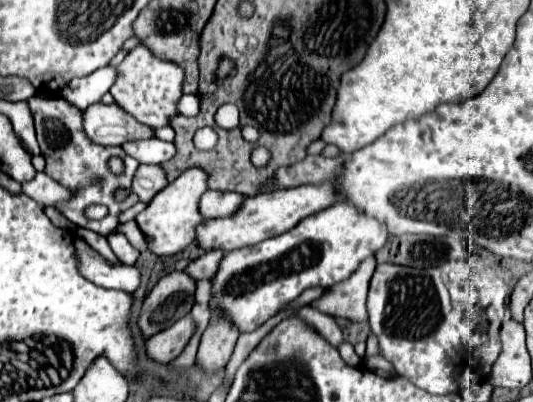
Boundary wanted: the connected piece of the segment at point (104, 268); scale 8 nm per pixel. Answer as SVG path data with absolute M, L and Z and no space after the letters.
M77 239L79 251L79 271L83 271L85 279L105 289L119 289L125 293L135 293L141 285L141 273L137 267L129 265L113 265L105 257L101 257L95 249L91 249L83 239Z

